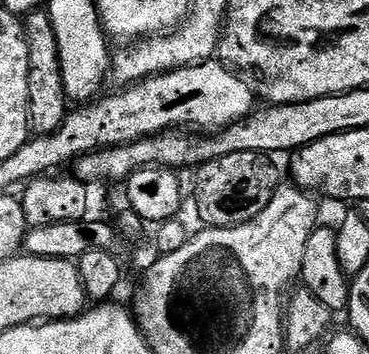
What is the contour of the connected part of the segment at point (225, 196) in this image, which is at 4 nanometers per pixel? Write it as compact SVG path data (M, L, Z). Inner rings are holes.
M232 152L228 156L220 156L211 162L203 162L197 167L194 178L194 202L198 205L198 214L203 218L207 227L239 226L245 222L251 222L272 200L272 196L278 191L280 179L278 170L274 167L275 159L268 154L260 152Z

